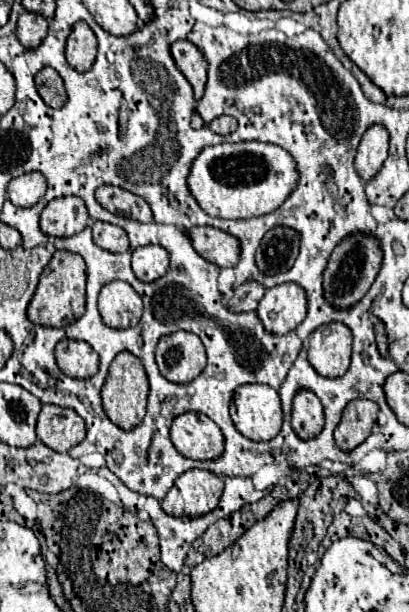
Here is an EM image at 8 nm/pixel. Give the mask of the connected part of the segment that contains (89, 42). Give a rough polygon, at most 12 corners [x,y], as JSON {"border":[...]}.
{"border":[[76,23],[66,43],[66,59],[84,73],[96,59],[96,35]]}

